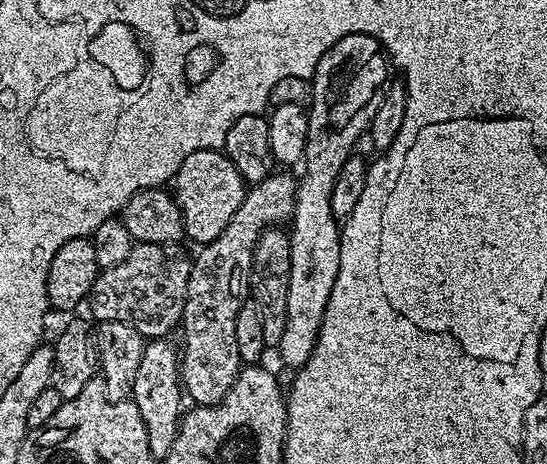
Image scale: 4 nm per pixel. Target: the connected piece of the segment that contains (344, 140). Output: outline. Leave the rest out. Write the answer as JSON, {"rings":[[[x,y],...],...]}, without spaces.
{"rings":[[[355,32],[330,46],[316,67],[312,76],[312,105],[307,105],[308,129],[306,130],[306,150],[302,161],[304,173],[298,176],[296,185],[296,205],[290,221],[290,278],[286,294],[286,330],[282,330],[282,338],[278,345],[280,356],[298,370],[312,356],[316,339],[322,326],[322,318],[326,314],[326,302],[330,302],[330,290],[334,290],[334,278],[338,278],[338,258],[340,257],[340,230],[336,215],[330,210],[330,190],[334,190],[334,178],[338,178],[338,170],[353,155],[356,143],[367,133],[370,122],[374,118],[374,110],[378,110],[378,102],[389,83],[388,68],[390,61],[387,52],[370,34]]]}

